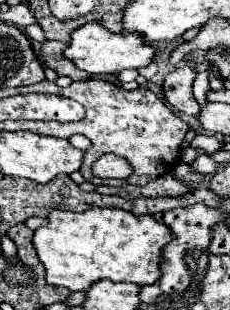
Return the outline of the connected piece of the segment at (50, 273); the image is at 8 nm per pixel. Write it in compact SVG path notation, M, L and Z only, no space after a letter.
M92 207L82 213L54 209L48 221L46 227L34 231L32 241L46 267L46 281L70 291L88 291L100 279L152 285L162 277L162 249L174 239L170 229L152 215L136 217L124 209Z

